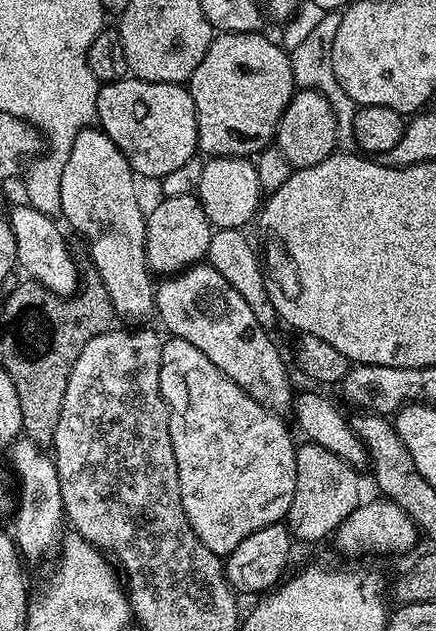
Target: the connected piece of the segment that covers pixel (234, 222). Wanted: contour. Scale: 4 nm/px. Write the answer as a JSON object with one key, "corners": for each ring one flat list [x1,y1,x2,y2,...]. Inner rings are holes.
{"corners":[[218,155,203,162,203,177,199,177,196,197,203,205,209,222,214,228,245,229,249,222,258,218,263,206,263,192,259,185,259,173,252,158,240,155]]}

